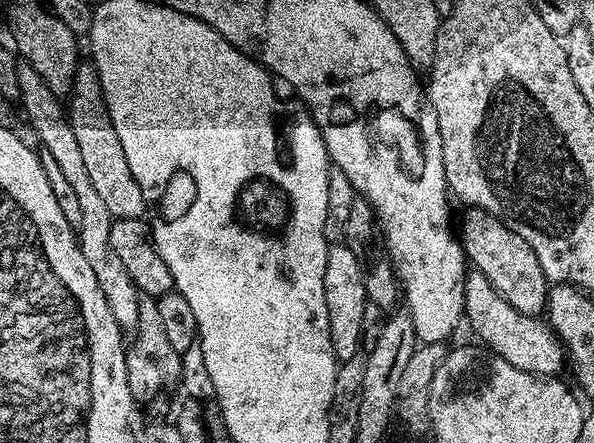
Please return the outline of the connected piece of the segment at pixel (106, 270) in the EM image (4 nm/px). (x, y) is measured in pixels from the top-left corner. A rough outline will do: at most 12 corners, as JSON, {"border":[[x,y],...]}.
{"border":[[19,61],[20,96],[37,145],[56,159],[81,209],[80,252],[123,332],[140,295],[112,252],[115,219],[96,193],[67,107]]}

